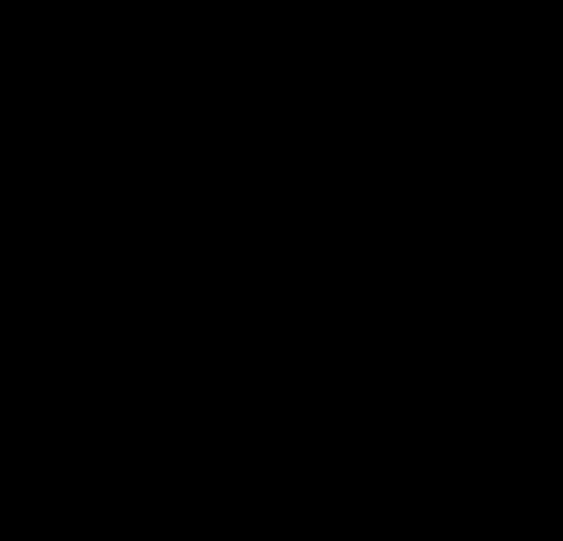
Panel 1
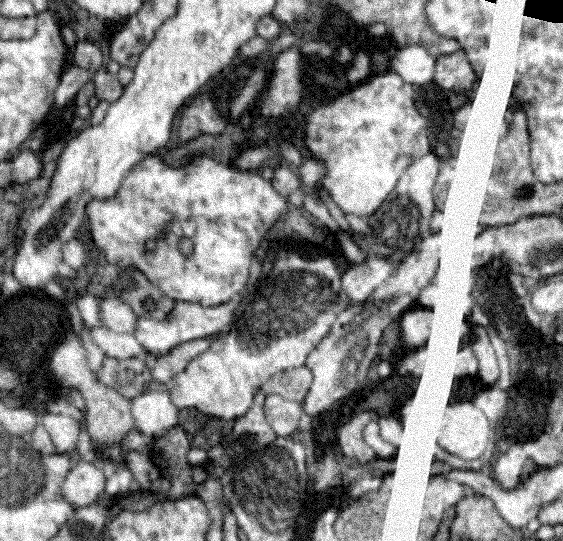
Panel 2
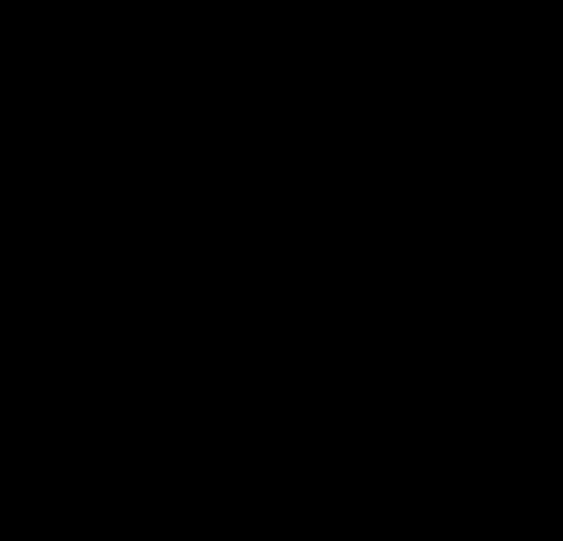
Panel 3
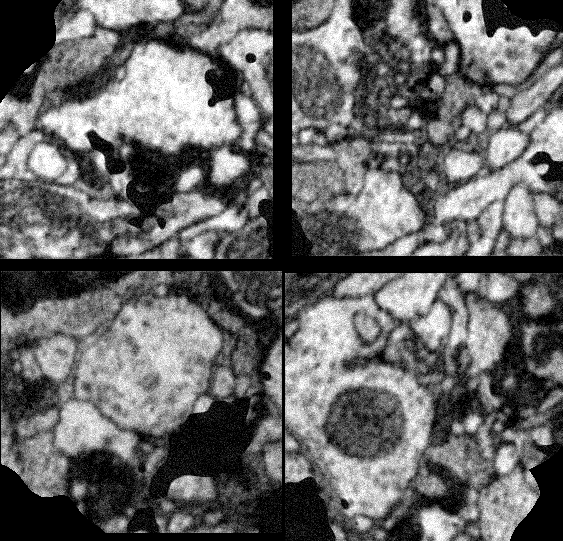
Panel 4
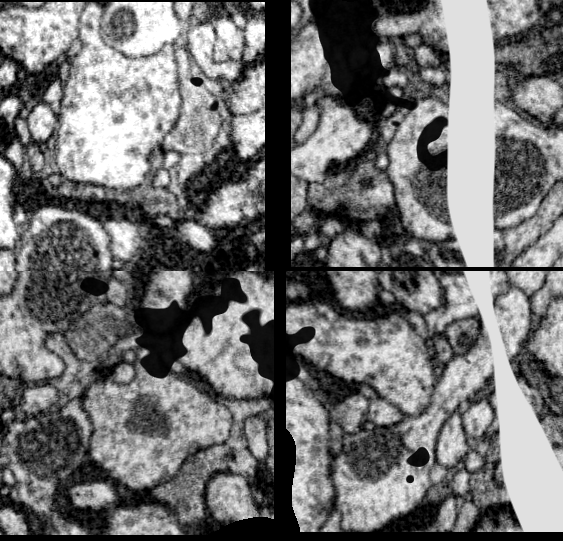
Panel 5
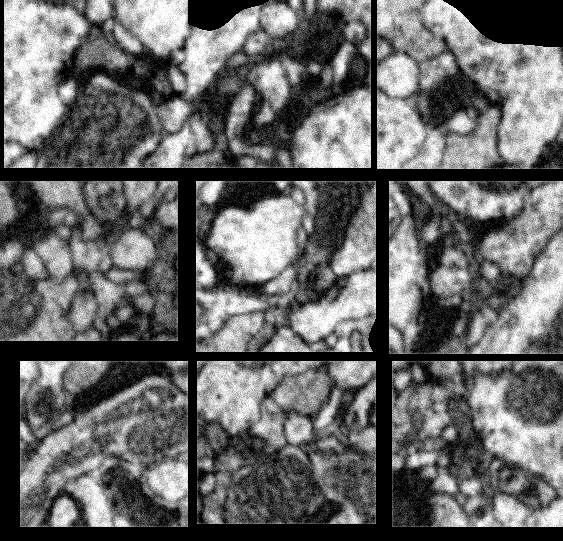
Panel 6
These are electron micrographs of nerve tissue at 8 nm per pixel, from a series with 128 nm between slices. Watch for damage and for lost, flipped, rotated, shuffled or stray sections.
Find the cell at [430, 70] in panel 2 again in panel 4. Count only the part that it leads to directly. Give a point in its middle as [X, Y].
[82, 431]

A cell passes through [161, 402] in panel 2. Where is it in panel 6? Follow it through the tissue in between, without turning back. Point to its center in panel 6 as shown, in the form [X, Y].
[134, 251]

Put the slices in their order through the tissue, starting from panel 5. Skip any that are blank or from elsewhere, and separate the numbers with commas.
5, 4, 6, 2

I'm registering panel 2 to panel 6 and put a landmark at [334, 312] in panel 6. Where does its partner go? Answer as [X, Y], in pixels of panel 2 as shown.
[532, 491]

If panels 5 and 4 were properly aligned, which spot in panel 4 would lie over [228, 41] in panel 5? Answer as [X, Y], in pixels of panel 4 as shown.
[29, 369]

